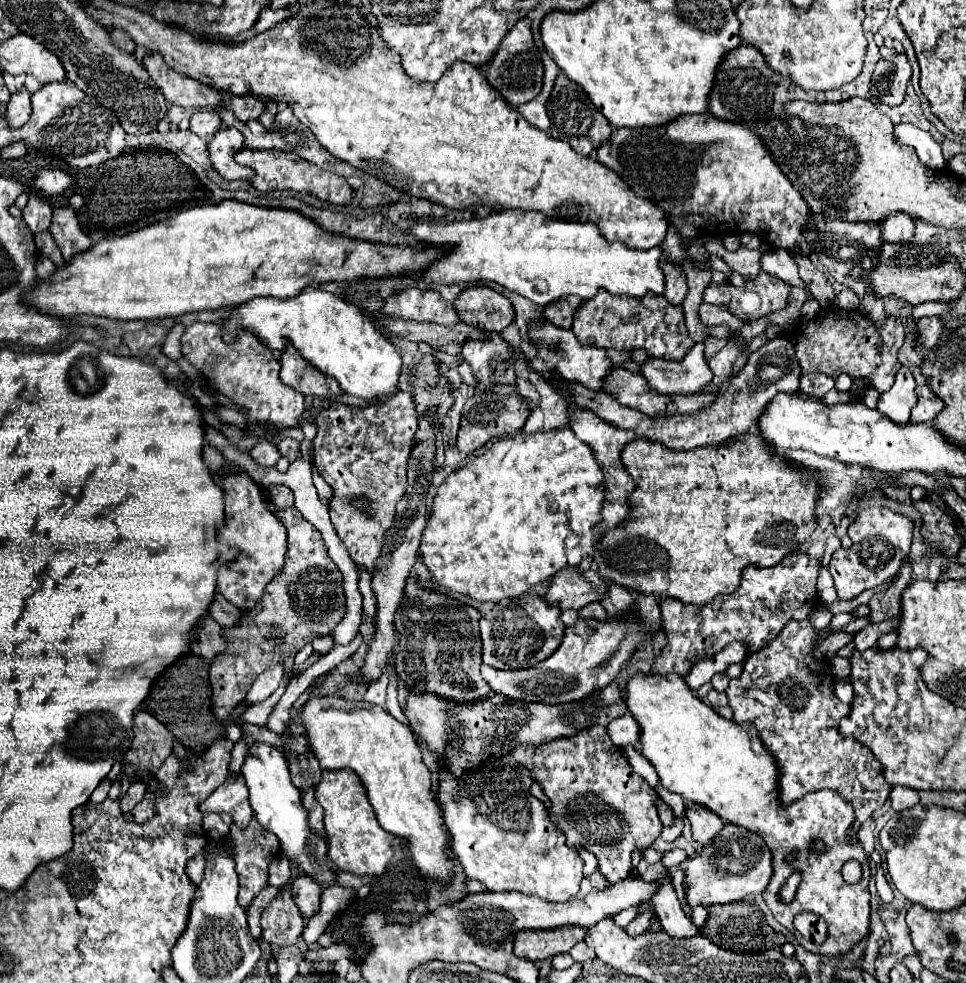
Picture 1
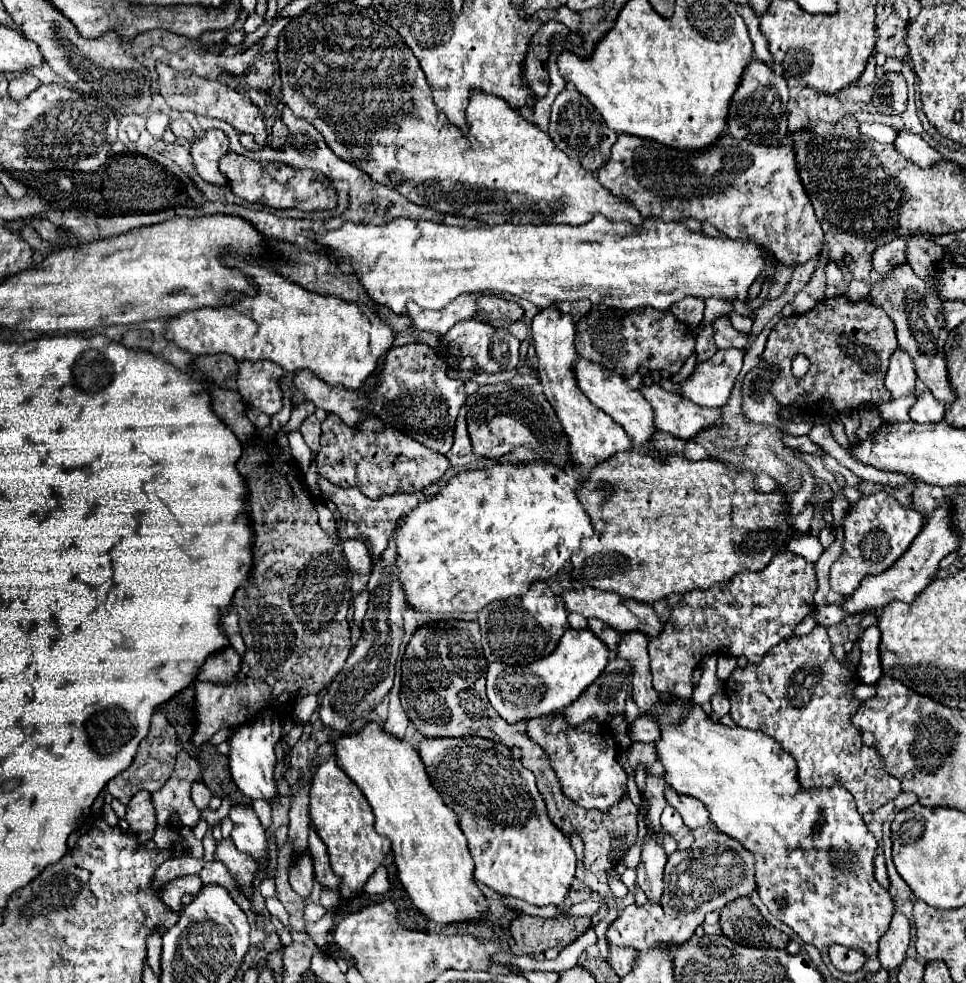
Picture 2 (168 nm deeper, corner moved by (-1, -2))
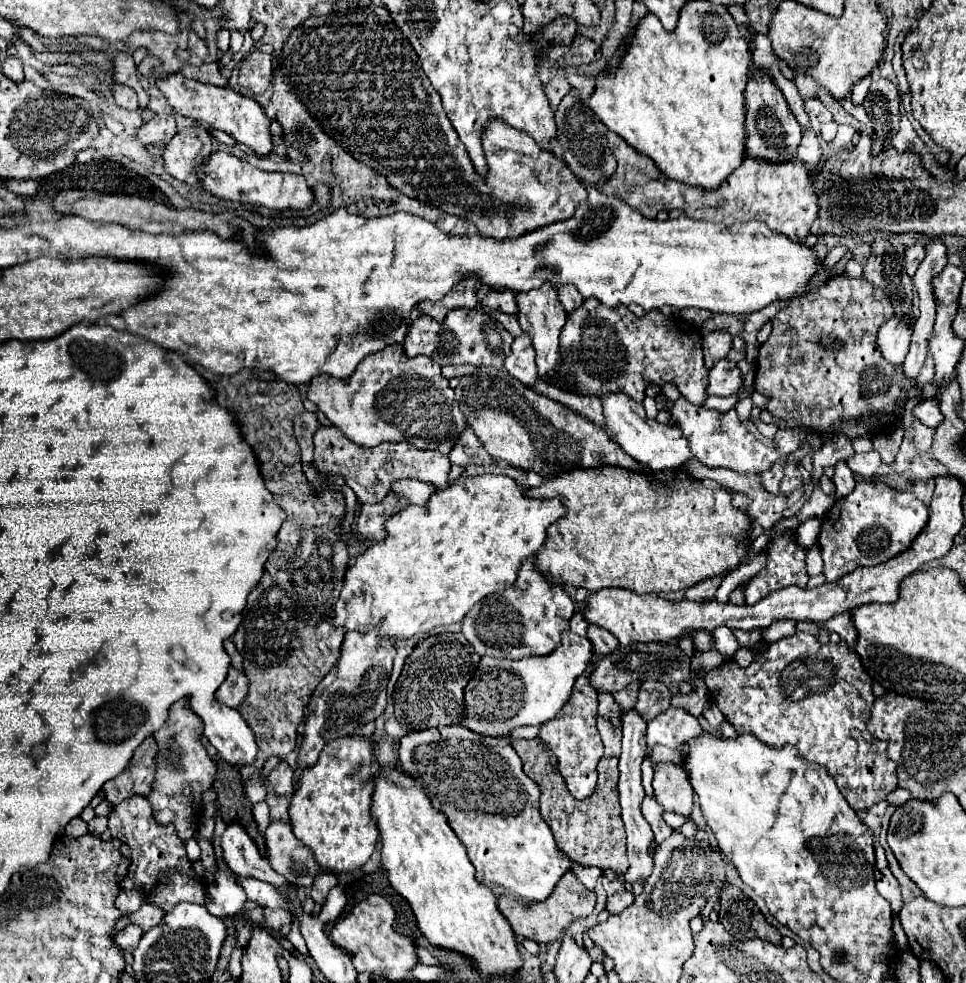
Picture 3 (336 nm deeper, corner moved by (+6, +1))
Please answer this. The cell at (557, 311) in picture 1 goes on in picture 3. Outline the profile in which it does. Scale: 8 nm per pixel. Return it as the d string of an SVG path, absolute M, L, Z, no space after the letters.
M564 285L564 287L560 287L558 289L558 295L560 295L560 303L564 305L564 309L570 313L572 309L576 309L582 301L584 301L584 297L578 293L578 291L574 291L570 285Z

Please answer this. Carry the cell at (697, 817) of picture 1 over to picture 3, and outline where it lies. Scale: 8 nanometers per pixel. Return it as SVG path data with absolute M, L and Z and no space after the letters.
M658 763L654 765L654 781L652 781L656 801L666 809L690 817L694 791L688 781L688 773L674 763Z

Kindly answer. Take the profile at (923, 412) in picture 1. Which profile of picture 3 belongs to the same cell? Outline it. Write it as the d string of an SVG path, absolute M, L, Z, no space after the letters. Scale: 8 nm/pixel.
M926 399L914 405L914 415L928 427L938 427L944 421L944 415L938 409L938 399Z

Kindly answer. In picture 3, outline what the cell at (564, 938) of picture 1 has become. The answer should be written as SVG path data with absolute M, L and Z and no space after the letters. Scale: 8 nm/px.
M568 869L564 873L564 877L558 881L554 893L542 901L542 903L532 903L532 905L526 905L514 897L498 897L498 909L502 911L502 915L510 921L514 933L518 937L530 937L534 939L536 943L552 943L556 941L568 927L574 919L578 917L586 917L594 911L594 903L596 903L596 895L594 891L586 889L574 875L572 869Z

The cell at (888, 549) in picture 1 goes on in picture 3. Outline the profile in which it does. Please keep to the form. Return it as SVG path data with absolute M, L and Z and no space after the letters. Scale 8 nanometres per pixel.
M858 481L848 497L838 499L828 517L824 517L822 531L818 537L826 581L836 581L856 567L874 567L910 549L914 539L928 523L928 507L912 493L894 491L884 483Z

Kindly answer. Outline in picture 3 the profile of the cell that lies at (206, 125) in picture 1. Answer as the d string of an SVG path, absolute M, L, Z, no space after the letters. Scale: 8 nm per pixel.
M156 113L150 121L146 121L138 133L136 139L142 145L152 145L152 143L168 143L176 133L176 121L170 113Z

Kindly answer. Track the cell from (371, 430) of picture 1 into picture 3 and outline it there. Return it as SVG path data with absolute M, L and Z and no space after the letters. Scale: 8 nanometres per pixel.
M320 427L314 435L314 463L322 475L334 473L342 475L346 485L354 491L361 504L376 504L390 491L392 483L398 479L418 479L432 483L440 489L448 485L450 459L438 451L422 451L408 441L402 443L380 443L376 447L354 445L336 427Z

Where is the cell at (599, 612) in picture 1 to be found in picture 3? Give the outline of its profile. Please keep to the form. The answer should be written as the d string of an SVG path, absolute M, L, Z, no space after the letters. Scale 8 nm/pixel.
M594 625L588 627L588 639L594 647L594 653L598 657L604 657L604 655L610 655L618 649L618 641L612 633L606 633L606 629L598 629Z

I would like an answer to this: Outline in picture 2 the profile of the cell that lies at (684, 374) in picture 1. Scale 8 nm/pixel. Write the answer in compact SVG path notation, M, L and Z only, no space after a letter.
M741 348L717 350L711 360L697 364L693 374L677 384L681 398L691 400L703 408L723 406L731 394L737 374L741 372L743 354L745 350Z

